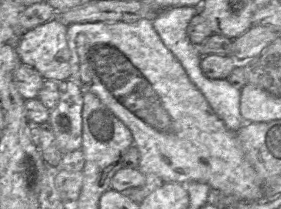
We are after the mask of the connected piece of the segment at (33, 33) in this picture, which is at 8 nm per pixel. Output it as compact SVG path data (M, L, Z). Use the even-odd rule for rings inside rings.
M55 17L24 32L18 55L21 64L34 68L45 80L71 79L67 26Z

